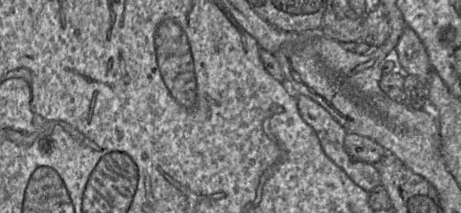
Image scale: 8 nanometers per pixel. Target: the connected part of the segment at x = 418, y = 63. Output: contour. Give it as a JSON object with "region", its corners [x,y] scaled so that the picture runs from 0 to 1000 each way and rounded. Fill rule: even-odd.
{"region":[[[889,127],[876,136],[859,239],[866,296],[879,338],[902,357],[918,394],[928,394],[937,315],[924,225],[896,136]]]}

